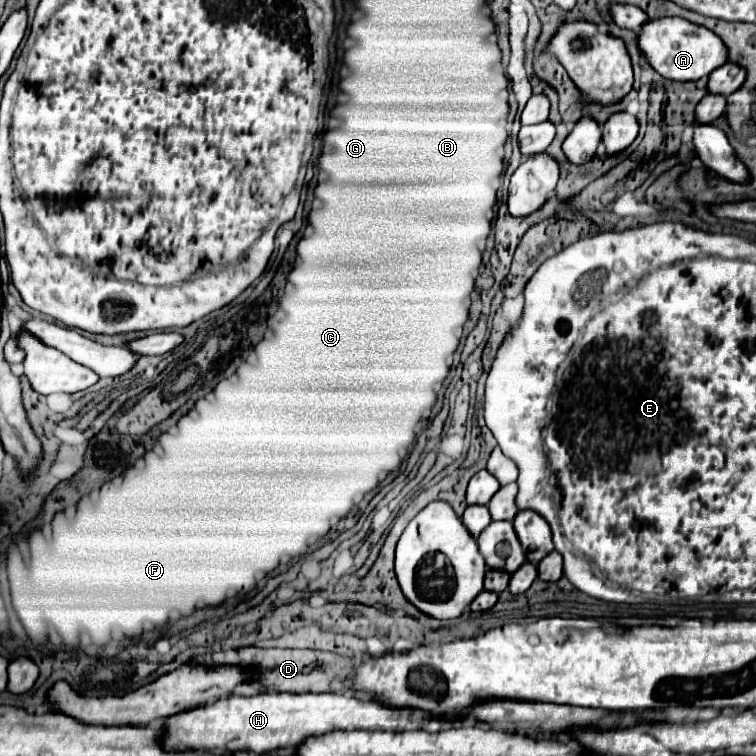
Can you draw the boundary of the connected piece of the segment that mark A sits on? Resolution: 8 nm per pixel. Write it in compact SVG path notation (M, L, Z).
M662 17L648 21L636 33L636 43L646 61L666 79L698 81L726 63L726 47L720 37L702 25L694 25L682 17Z

